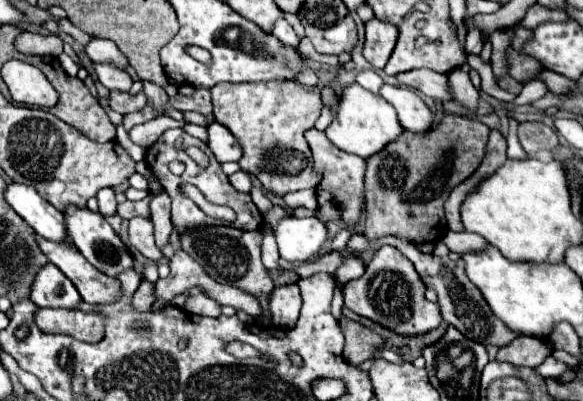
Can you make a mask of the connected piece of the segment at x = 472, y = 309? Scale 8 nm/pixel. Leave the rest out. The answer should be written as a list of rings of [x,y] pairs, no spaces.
[[[356,234],[356,236],[352,236],[352,240],[348,242],[346,248],[358,250],[358,252],[366,252],[366,250],[376,252],[380,246],[386,246],[386,244],[398,248],[398,250],[414,264],[414,268],[416,268],[416,272],[420,274],[420,278],[424,280],[424,284],[426,284],[428,288],[434,288],[434,290],[436,290],[436,294],[438,294],[438,304],[440,304],[440,308],[442,308],[444,320],[446,320],[450,326],[454,326],[456,330],[460,330],[466,338],[474,340],[474,342],[480,342],[480,344],[492,344],[492,346],[502,348],[502,346],[508,346],[514,338],[520,336],[518,332],[508,330],[508,326],[504,326],[504,322],[500,322],[500,320],[492,314],[492,310],[490,310],[488,302],[484,302],[484,296],[480,294],[480,290],[476,290],[476,286],[474,286],[474,284],[470,282],[470,278],[466,276],[464,262],[460,262],[460,260],[454,262],[454,260],[450,260],[450,258],[438,258],[438,256],[432,256],[432,254],[422,254],[416,246],[404,242],[402,238],[396,238],[396,236],[392,236],[392,234],[390,234],[390,236],[384,236],[384,238],[378,238],[376,242],[370,242],[370,240],[366,240],[362,234]]]

